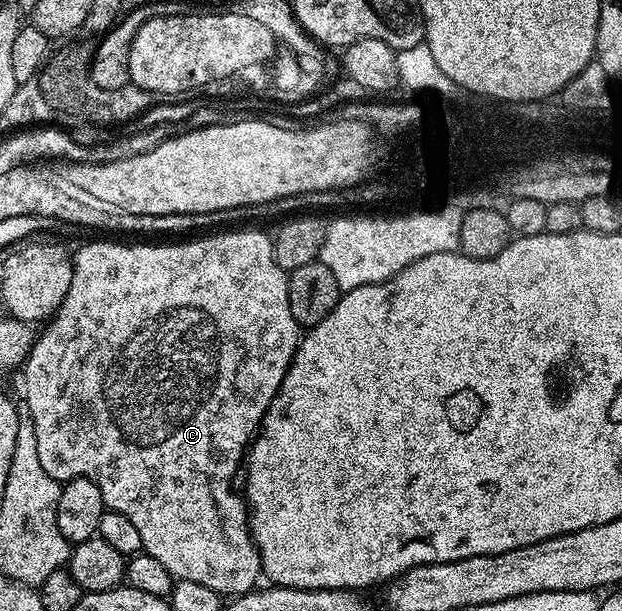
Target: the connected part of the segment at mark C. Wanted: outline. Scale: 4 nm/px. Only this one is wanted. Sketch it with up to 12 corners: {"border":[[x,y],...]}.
{"border":[[273,237],[89,241],[39,463],[251,593],[229,488],[303,336]]}

